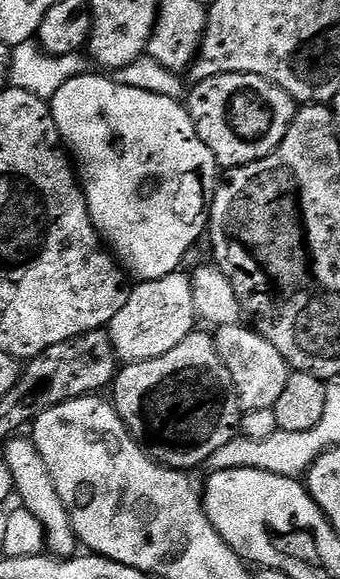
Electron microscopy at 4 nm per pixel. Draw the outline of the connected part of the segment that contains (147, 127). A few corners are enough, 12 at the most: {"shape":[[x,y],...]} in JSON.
{"shape":[[85,73],[50,101],[133,280],[205,234],[216,158],[181,100]]}

